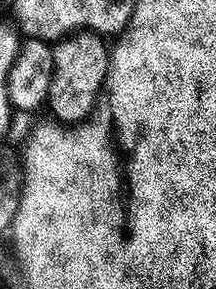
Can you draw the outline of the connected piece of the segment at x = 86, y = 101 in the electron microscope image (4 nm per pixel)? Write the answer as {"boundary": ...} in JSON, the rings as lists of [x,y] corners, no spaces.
{"boundary":[[[90,32],[72,34],[60,39],[53,46],[53,80],[49,84],[49,92],[45,103],[46,109],[51,109],[50,117],[60,124],[82,124],[95,111],[101,95],[107,84],[107,69],[109,68],[109,46],[102,37]]]}

